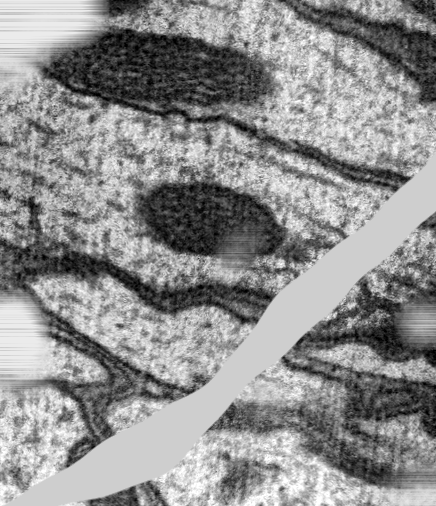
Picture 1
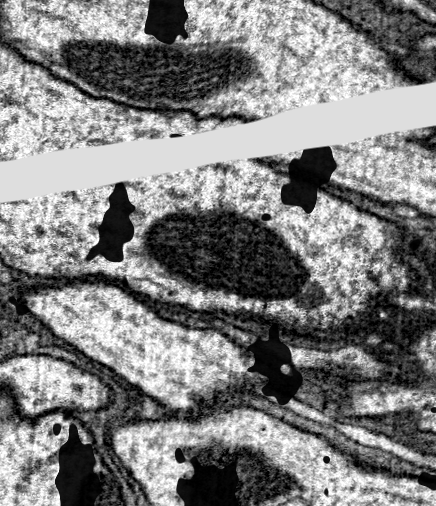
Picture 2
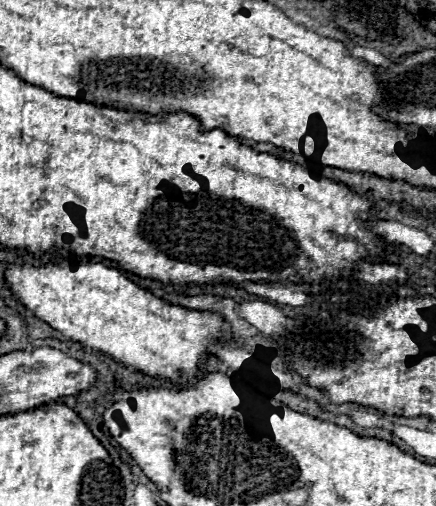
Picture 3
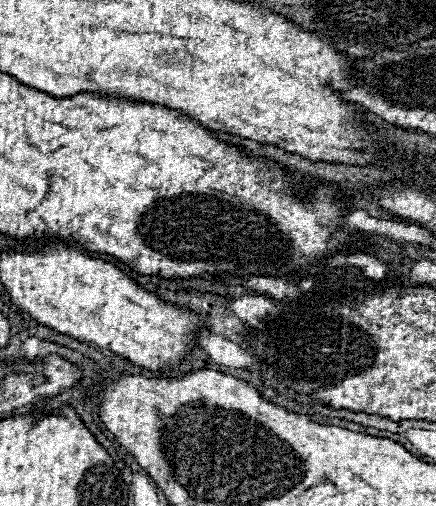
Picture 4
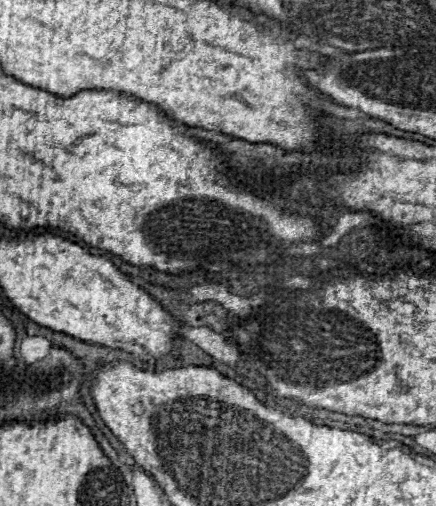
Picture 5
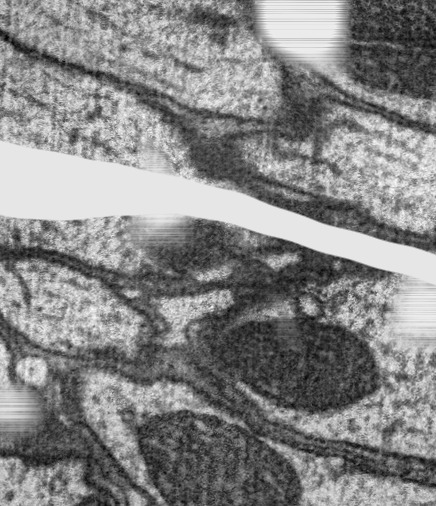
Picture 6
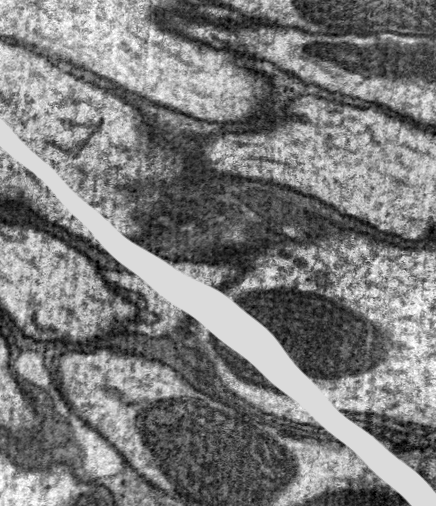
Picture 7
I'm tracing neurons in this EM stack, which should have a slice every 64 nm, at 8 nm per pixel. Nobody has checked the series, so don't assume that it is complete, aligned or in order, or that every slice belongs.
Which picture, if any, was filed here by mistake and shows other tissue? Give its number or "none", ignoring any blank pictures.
none

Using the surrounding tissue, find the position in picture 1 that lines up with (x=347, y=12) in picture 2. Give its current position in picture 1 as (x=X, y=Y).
(x=340, y=22)

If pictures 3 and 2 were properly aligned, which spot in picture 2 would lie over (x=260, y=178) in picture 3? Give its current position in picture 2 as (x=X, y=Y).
(x=262, y=194)

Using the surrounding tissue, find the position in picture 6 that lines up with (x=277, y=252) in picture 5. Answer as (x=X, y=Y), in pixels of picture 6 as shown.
(x=273, y=265)

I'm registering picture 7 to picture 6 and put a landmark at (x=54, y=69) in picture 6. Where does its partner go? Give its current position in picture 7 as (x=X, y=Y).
(x=57, y=79)

